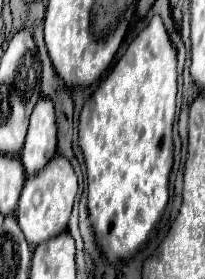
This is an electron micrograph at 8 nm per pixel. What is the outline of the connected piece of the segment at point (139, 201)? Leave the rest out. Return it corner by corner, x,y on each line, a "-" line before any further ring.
153,16
147,28
129,44
109,76
85,102
79,118
79,146
87,166
87,208
97,244
109,262
129,260
149,238
169,202
169,174
173,166
171,128
177,96
177,50
173,48
161,16

